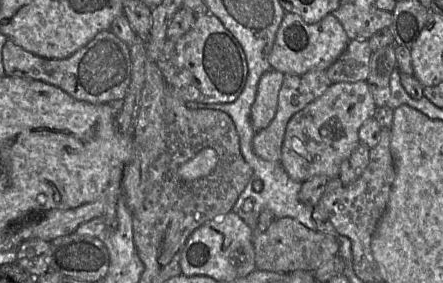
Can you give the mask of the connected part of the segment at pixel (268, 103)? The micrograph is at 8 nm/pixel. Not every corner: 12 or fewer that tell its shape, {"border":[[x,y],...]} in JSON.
{"border":[[284,74],[260,77],[250,114],[255,131],[274,118]]}

